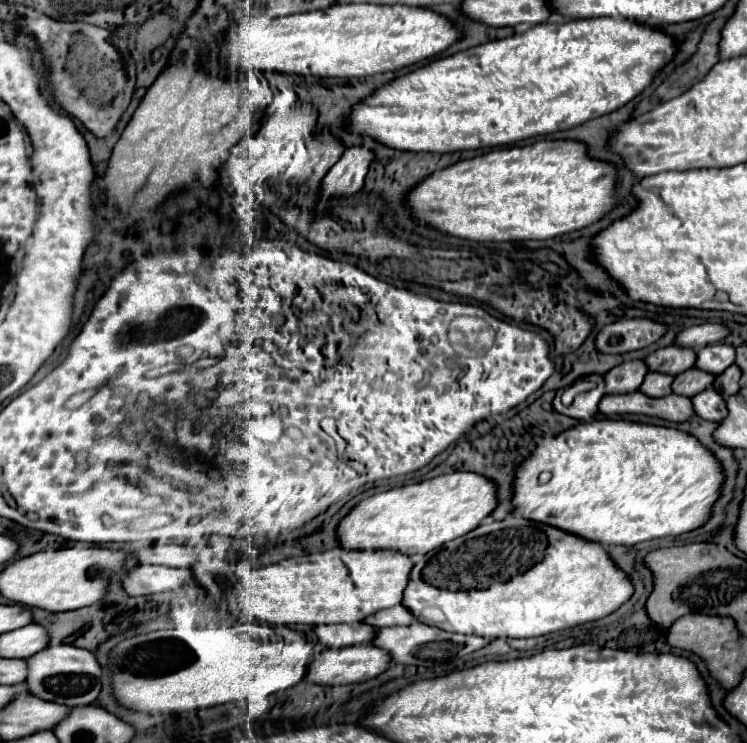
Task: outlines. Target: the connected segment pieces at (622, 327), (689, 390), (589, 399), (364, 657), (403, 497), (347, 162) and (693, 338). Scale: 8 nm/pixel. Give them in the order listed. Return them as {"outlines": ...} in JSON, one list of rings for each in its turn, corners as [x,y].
{"outlines":[[[[649,317],[643,319],[619,319],[605,325],[595,339],[601,353],[627,353],[649,347],[667,333],[667,325]]],[[[693,367],[693,369],[687,369],[685,373],[681,373],[681,375],[675,377],[673,391],[679,393],[679,395],[693,397],[693,395],[705,391],[707,387],[711,387],[713,381],[715,381],[713,373],[707,373],[707,371],[701,371],[701,369]]],[[[591,375],[589,379],[591,379],[591,381],[597,381],[599,385],[597,385],[595,389],[587,391],[587,393],[577,395],[571,407],[565,407],[565,405],[561,403],[561,393],[557,393],[557,397],[555,397],[555,401],[553,401],[553,407],[555,407],[559,413],[563,413],[563,415],[567,415],[567,417],[573,417],[573,419],[577,419],[577,421],[591,421],[591,419],[595,417],[595,413],[597,413],[599,401],[605,397],[605,381],[603,381],[601,375]]],[[[349,645],[339,649],[325,649],[307,675],[319,685],[349,685],[369,681],[391,667],[389,651],[373,645]]],[[[455,471],[367,497],[341,521],[339,543],[345,549],[397,549],[411,557],[479,527],[497,505],[497,485],[491,479],[479,473]]],[[[365,145],[347,147],[341,159],[323,177],[323,195],[341,197],[359,191],[363,187],[363,179],[373,159],[375,151],[367,149]]],[[[705,323],[705,325],[697,325],[697,327],[689,327],[689,329],[681,331],[675,343],[677,343],[677,345],[687,345],[687,347],[701,349],[703,345],[723,341],[729,333],[731,333],[731,331],[729,331],[729,327],[725,327],[725,325]]]]}

